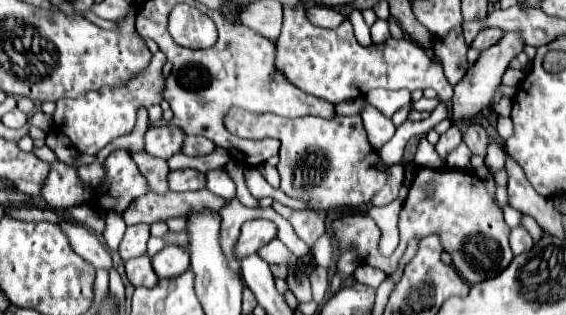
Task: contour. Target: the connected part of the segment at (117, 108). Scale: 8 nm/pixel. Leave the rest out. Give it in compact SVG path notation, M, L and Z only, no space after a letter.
M158 51L149 68L131 78L127 84L121 86L105 86L101 90L89 92L83 98L63 98L57 102L57 110L53 114L53 122L55 126L71 138L71 142L85 154L97 154L101 148L105 148L111 140L115 140L117 136L125 136L131 134L135 120L137 120L137 110L139 108L149 108L155 104L161 104L163 94L159 94L159 90L163 90L163 74L161 68L165 66L167 58L163 52Z

